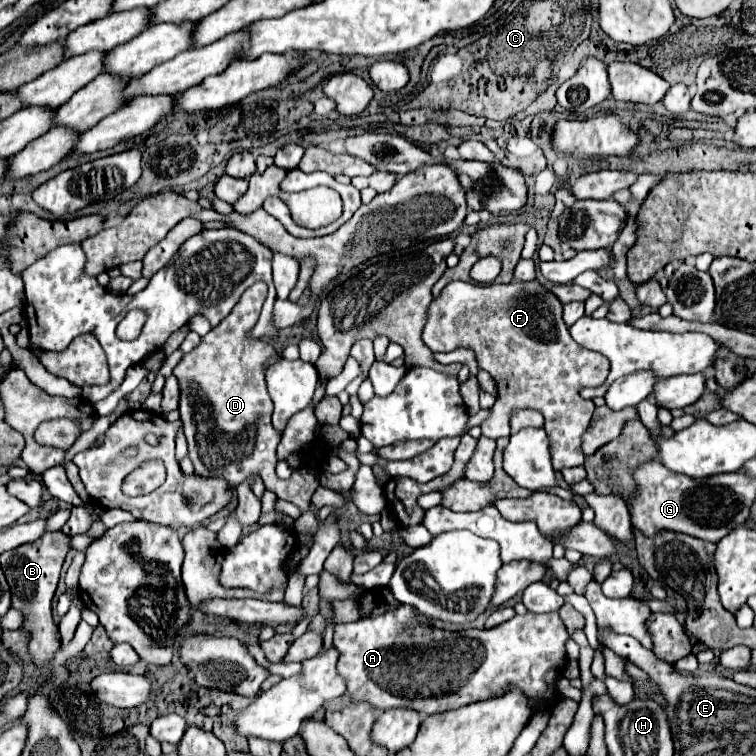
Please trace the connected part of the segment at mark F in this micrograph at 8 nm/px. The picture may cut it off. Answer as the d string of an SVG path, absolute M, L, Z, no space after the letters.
M514 280L508 284L488 284L488 286L478 286L470 282L450 282L440 292L440 296L430 302L426 328L422 330L422 342L432 352L452 352L458 346L474 348L480 368L488 370L488 374L496 380L496 388L498 388L498 400L492 406L490 418L482 424L482 434L490 436L492 440L509 437L510 416L522 408L536 408L538 412L542 412L546 420L544 430L550 440L552 466L554 470L562 470L562 468L584 464L580 440L596 408L594 402L584 400L578 394L578 390L582 386L602 384L608 376L608 366L610 366L604 356L592 350L580 348L572 340L568 329L569 327L562 320L562 302L538 280L532 280L532 282Z

